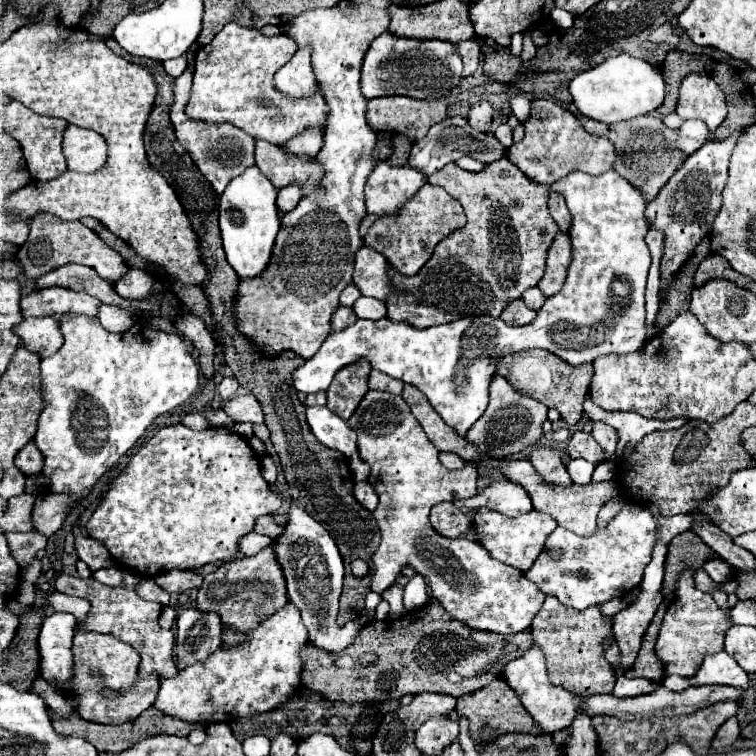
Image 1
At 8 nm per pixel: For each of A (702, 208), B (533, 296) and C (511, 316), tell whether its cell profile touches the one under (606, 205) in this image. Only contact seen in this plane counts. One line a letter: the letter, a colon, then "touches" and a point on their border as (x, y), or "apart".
A: touches (644, 216)
B: touches (543, 304)
C: touches (518, 325)

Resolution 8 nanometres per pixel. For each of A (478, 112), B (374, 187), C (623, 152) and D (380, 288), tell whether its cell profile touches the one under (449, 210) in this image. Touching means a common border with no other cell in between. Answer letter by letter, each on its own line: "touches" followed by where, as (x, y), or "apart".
A: apart
B: touches (403, 204)
C: apart
D: touches (377, 251)

